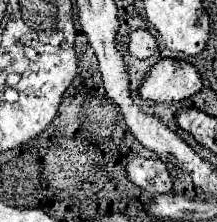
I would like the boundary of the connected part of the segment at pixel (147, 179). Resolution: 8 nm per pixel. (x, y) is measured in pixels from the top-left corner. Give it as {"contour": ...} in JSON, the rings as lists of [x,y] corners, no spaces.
{"contour":[[[132,157],[124,167],[128,179],[136,183],[140,189],[152,195],[162,195],[172,189],[172,179],[168,175],[166,165],[160,159]]]}

